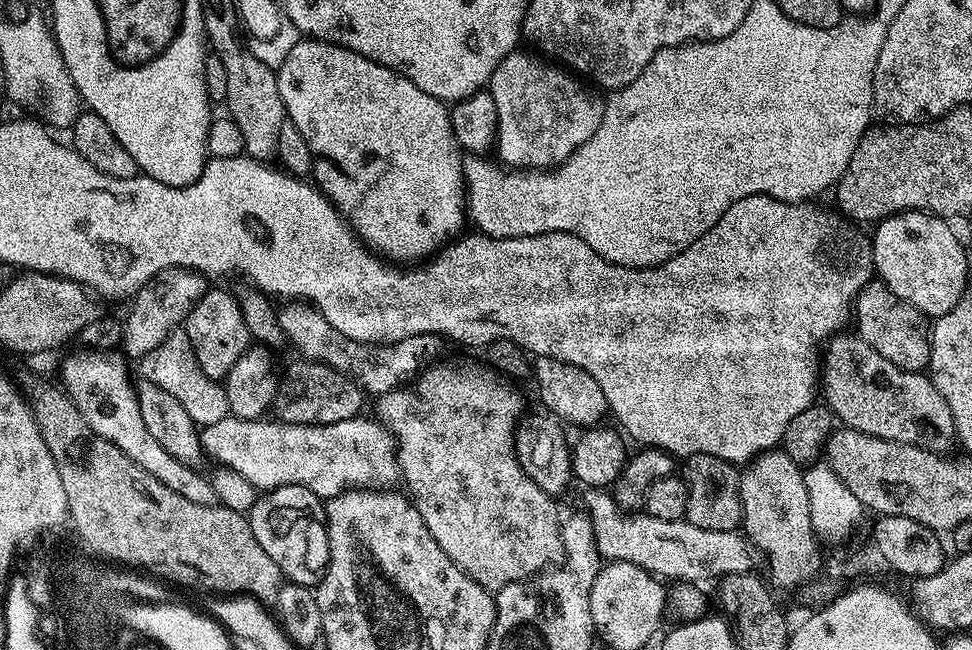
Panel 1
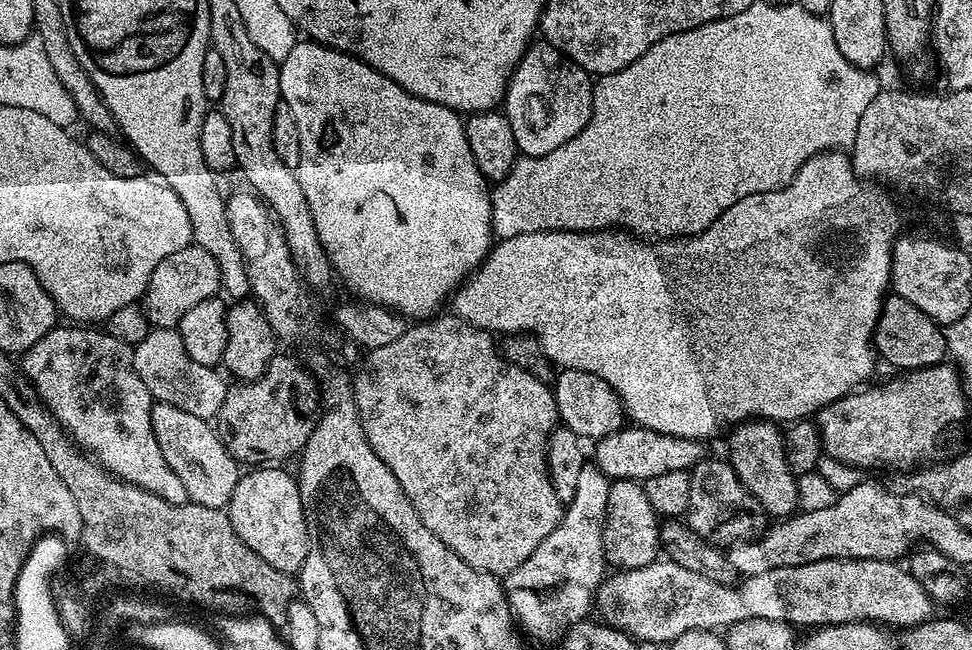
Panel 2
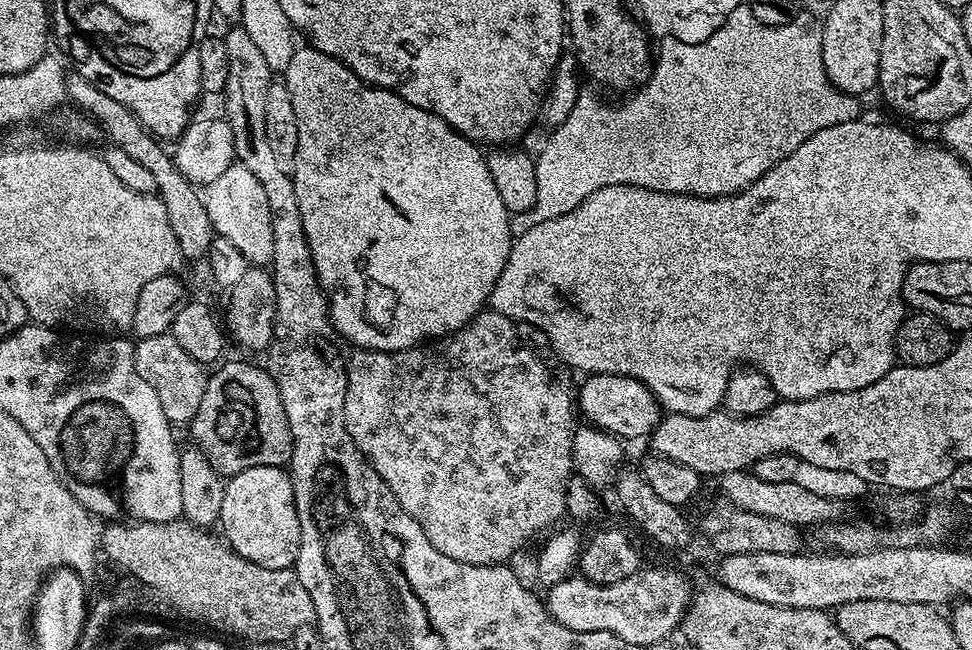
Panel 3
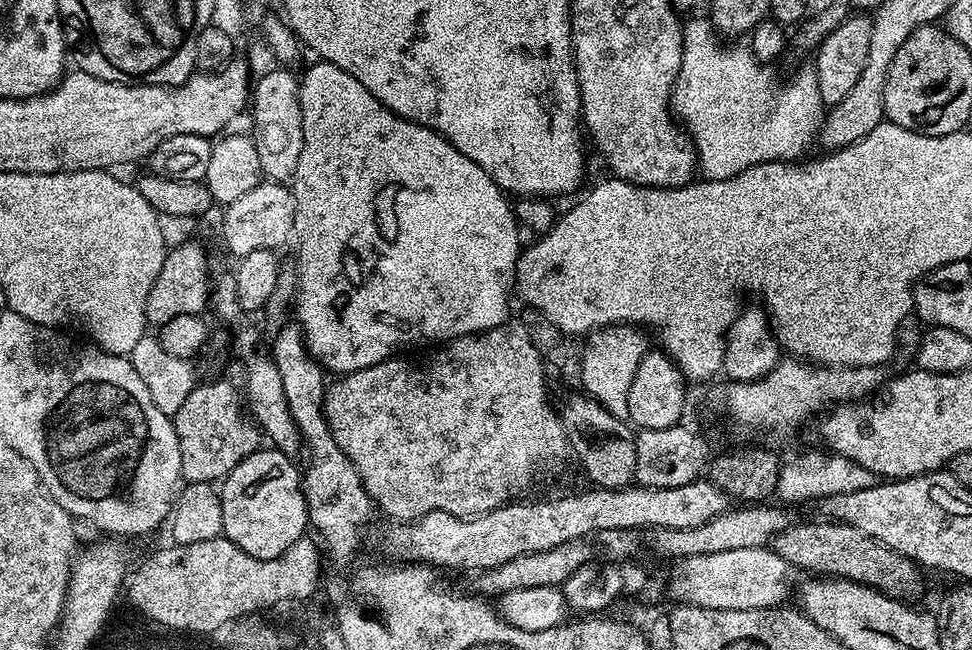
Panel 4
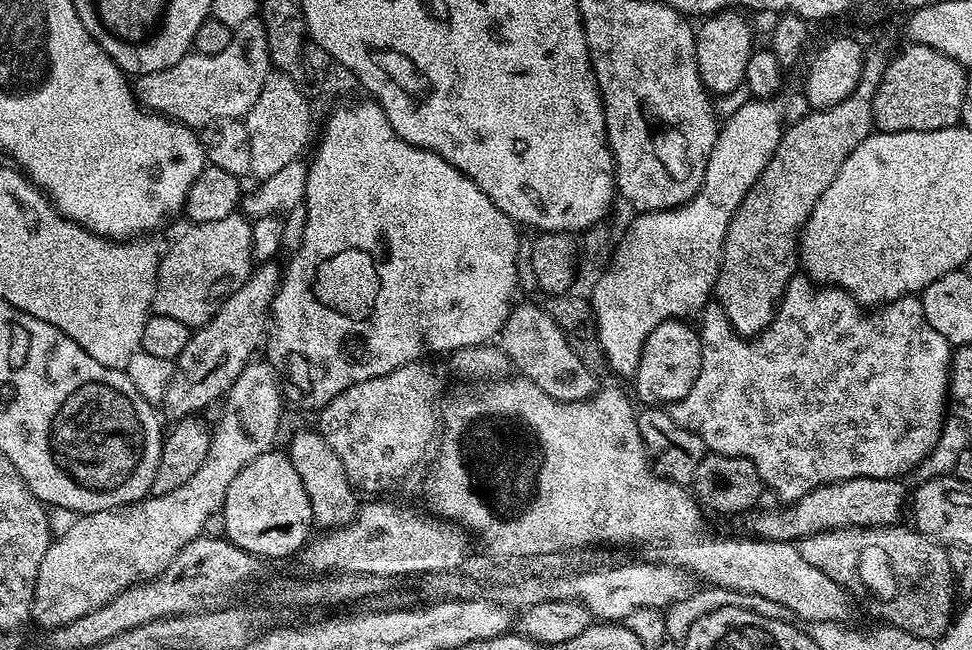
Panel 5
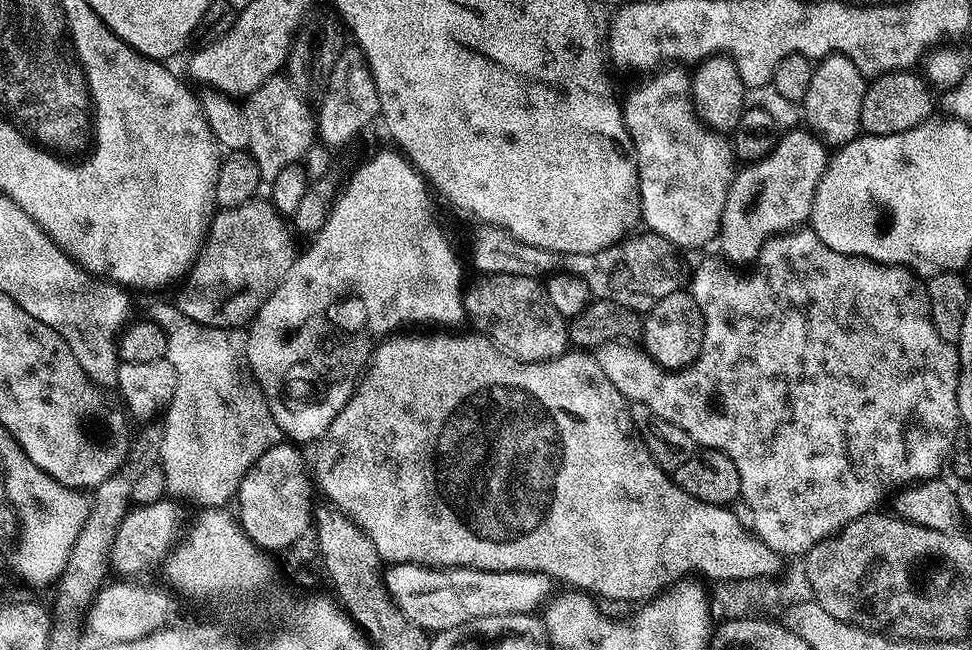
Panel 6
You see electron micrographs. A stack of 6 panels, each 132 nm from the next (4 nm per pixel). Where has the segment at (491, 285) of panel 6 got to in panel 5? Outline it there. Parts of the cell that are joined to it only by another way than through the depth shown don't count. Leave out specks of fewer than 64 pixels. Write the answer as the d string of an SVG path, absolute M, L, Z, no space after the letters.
M520 304L508 313L506 322L500 330L498 337L498 347L501 352L508 358L508 363L513 369L517 368L519 375L525 380L534 382L534 386L538 386L538 390L546 390L546 394L550 394L550 398L555 400L590 400L592 395L598 391L598 383L593 373L582 362L582 358L578 358L578 354L574 354L574 350L568 345L568 339L556 322L550 318L547 307L536 304Z

